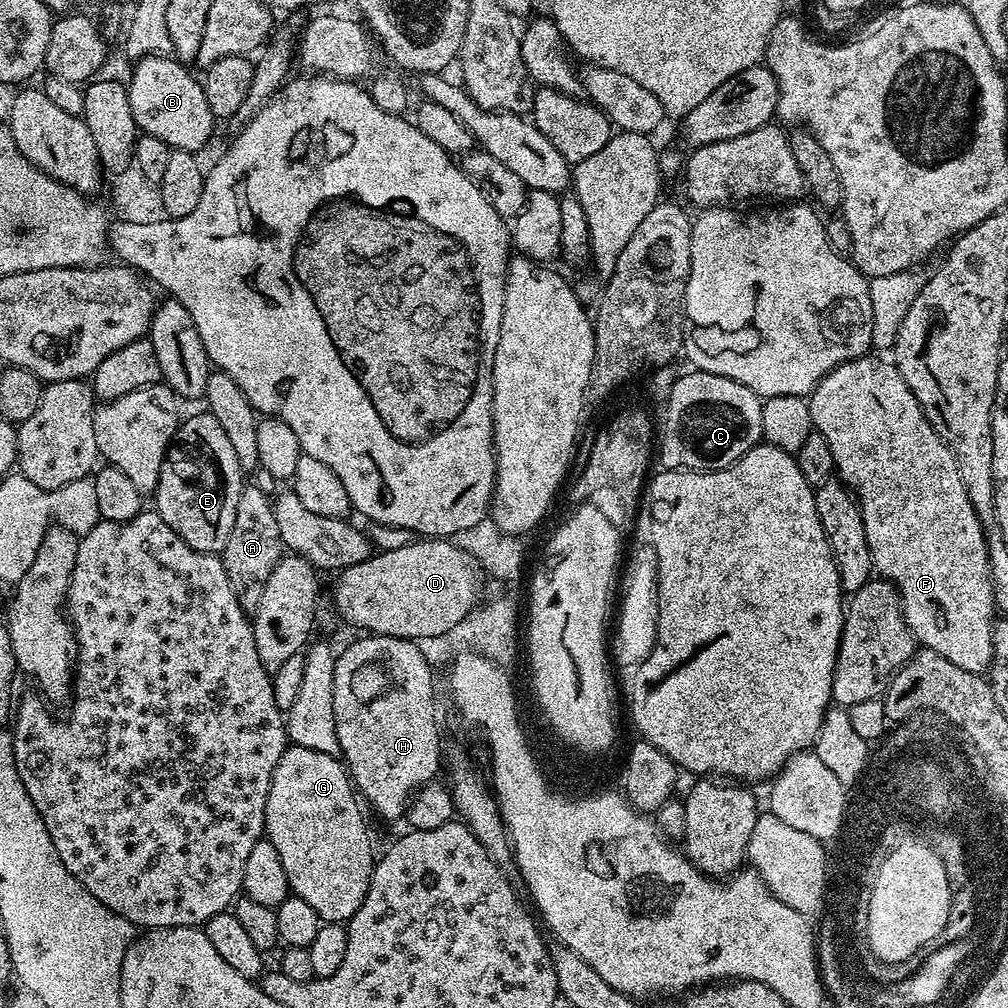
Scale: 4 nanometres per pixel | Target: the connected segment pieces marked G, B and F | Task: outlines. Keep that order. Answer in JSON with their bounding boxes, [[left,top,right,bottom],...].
[[264,744,374,924],[126,55,214,154],[807,354,998,674]]

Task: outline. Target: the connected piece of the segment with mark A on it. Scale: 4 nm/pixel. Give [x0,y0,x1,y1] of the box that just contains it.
[222,487,285,614]

